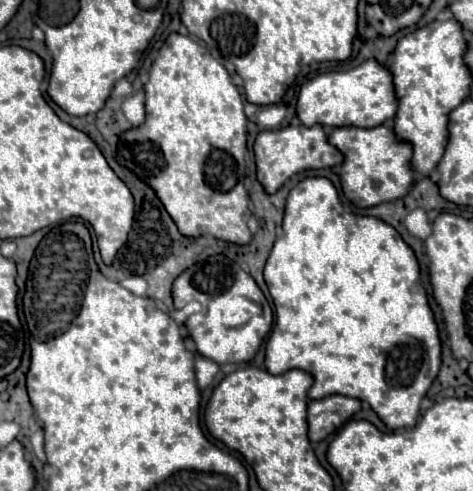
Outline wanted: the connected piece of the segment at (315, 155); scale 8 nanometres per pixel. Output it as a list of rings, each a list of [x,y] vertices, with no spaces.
[[[299,124],[299,126],[285,126],[279,130],[259,132],[253,150],[257,158],[257,178],[269,194],[277,192],[297,172],[303,172],[307,168],[315,168],[315,170],[329,168],[343,162],[343,154],[329,144],[327,132],[319,124],[311,128]]]

